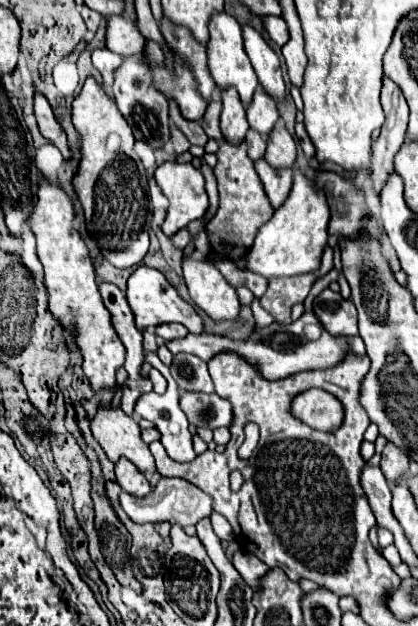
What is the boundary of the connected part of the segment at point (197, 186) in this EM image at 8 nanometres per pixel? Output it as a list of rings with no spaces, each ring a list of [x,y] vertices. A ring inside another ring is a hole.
[[[164,162],[162,166],[156,168],[154,172],[156,184],[160,186],[160,190],[164,192],[164,196],[170,200],[170,208],[168,208],[168,216],[166,222],[162,224],[162,232],[166,236],[176,234],[178,230],[186,228],[192,220],[198,220],[206,214],[208,208],[208,194],[204,188],[204,176],[198,168],[194,168],[192,164],[180,164],[180,162]]]

